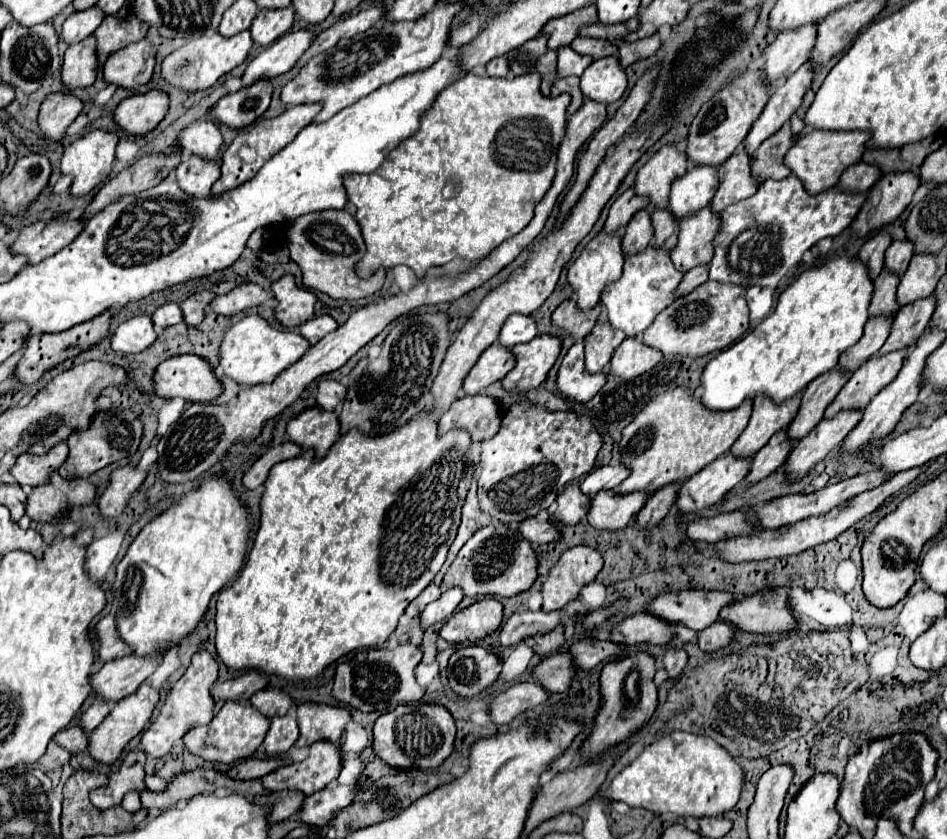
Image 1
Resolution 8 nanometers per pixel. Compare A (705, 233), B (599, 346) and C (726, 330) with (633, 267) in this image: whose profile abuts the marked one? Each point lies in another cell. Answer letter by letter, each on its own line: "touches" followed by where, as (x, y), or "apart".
A: touches (675, 266)
B: touches (617, 329)
C: touches (657, 315)

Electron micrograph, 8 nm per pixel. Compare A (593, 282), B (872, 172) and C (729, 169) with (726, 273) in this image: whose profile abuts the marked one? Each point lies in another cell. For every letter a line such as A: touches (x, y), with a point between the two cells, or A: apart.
A: apart
B: touches (849, 191)
C: touches (740, 200)

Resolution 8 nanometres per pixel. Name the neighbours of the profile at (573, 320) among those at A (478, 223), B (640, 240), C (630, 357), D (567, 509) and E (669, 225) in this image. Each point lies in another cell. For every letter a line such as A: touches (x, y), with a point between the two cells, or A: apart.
A: apart
B: apart
C: apart
D: apart
E: apart

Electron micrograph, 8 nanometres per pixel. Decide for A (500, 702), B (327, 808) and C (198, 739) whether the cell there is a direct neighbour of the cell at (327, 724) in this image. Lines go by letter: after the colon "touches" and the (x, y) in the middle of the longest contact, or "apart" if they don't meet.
A: apart
B: apart
C: apart

